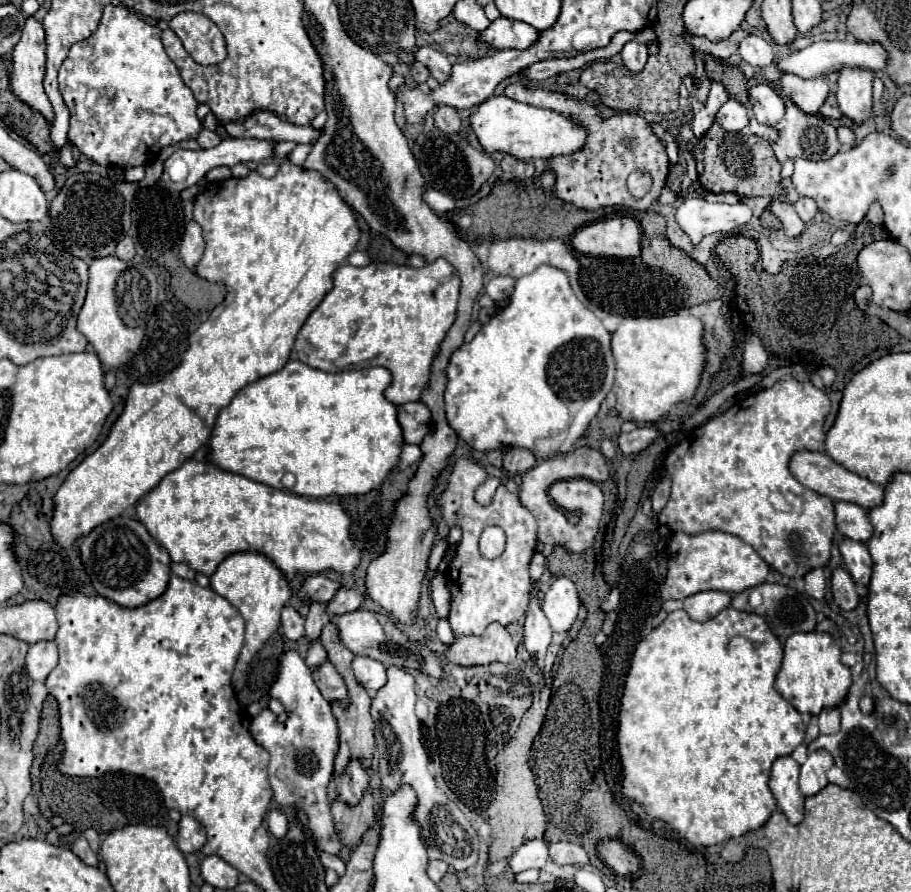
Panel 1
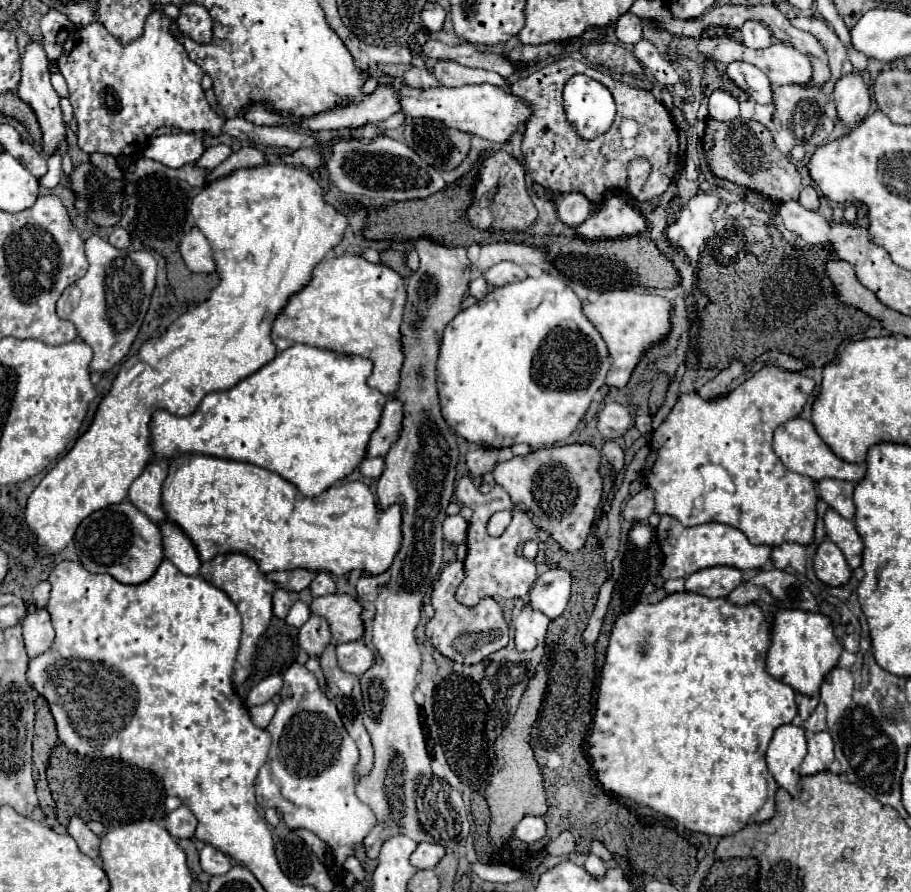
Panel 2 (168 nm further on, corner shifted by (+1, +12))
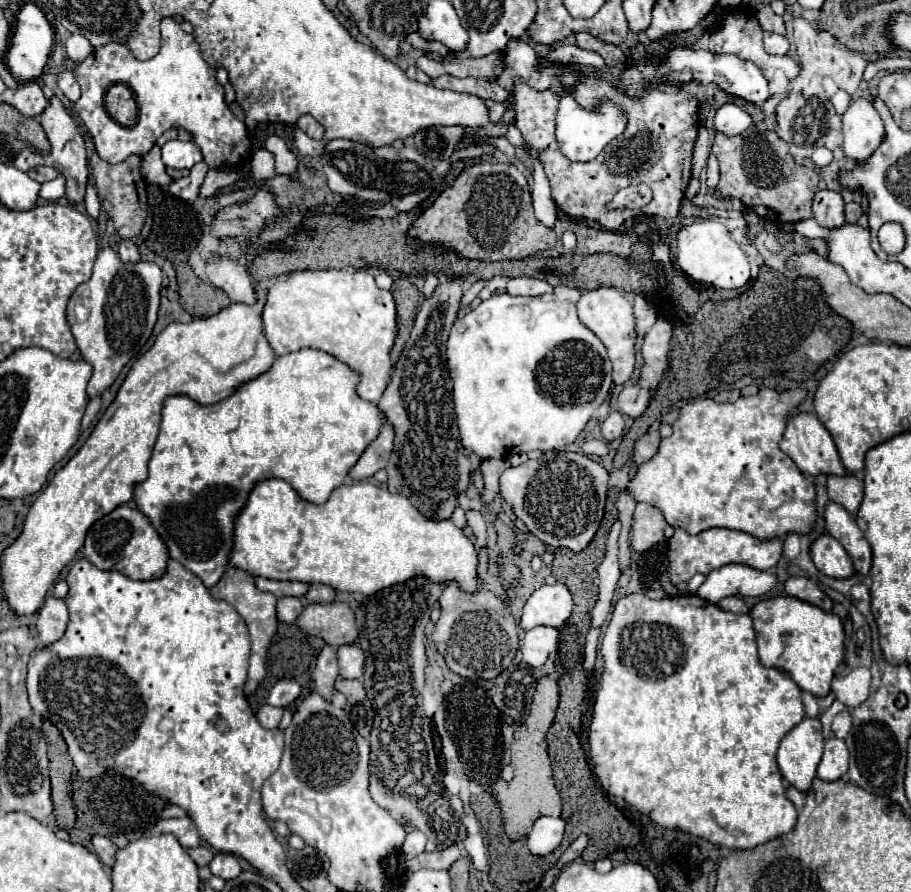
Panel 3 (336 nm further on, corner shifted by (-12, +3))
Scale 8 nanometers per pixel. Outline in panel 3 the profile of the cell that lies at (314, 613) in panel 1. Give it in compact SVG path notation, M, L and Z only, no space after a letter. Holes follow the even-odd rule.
M325 646L317 658L317 666L313 670L313 690L323 696L325 700L331 700L335 694L335 680L339 676L337 668L337 656L331 646Z

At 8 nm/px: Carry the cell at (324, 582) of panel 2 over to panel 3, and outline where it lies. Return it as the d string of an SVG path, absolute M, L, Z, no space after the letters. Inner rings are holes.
M311 584L305 598L309 602L333 602L335 590L331 586L325 586L325 584Z

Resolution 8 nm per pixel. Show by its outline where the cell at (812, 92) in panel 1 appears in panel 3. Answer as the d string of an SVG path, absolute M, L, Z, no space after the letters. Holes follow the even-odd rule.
M737 6L733 10L729 10L725 16L723 16L723 22L719 26L719 30L715 30L711 36L709 36L709 50L715 52L715 54L735 54L743 60L749 60L753 62L761 72L763 76L769 80L775 70L783 70L787 74L787 78L795 78L799 74L799 64L789 58L789 56L771 56L763 50L763 30L761 30L761 24L757 20L757 16L753 16L753 10L751 8L745 8L745 6Z

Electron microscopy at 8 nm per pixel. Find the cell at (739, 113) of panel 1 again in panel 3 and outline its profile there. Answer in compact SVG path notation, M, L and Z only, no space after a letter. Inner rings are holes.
M725 104L715 114L715 130L725 136L737 136L751 124L751 116L735 104Z

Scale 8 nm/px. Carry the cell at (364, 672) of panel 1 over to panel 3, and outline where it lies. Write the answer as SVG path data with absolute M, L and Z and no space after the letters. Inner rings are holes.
M345 644L337 648L339 676L343 678L361 678L365 666L365 654L357 644Z

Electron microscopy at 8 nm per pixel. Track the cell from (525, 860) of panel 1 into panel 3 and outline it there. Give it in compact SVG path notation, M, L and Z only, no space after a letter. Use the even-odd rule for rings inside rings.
M541 816L535 820L533 830L529 832L529 850L535 856L543 856L553 852L565 834L565 822L563 818L551 818L551 816Z

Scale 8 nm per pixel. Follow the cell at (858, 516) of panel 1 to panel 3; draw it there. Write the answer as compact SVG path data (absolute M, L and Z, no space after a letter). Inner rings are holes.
M859 474L827 476L827 494L833 502L845 506L845 510L855 516L863 500L863 478Z

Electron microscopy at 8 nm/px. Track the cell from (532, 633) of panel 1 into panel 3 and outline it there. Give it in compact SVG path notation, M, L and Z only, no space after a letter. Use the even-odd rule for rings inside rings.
M537 626L529 630L521 642L523 662L527 662L533 668L539 668L547 662L549 654L557 652L557 646L559 646L559 632L555 628Z

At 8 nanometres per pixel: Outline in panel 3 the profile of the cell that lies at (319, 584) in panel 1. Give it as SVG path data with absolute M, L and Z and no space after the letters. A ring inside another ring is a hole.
M255 576L255 586L261 592L271 592L275 598L283 596L303 596L307 592L307 584L303 582L279 582L279 580L265 580L261 576Z

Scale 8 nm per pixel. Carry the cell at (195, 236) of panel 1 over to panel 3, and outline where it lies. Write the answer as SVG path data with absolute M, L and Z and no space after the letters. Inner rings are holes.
M215 258L213 262L207 264L207 278L213 286L227 292L231 302L249 304L249 306L257 302L251 278L241 262L229 258Z

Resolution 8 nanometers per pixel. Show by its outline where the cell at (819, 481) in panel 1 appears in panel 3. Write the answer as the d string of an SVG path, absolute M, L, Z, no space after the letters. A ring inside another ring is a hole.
M795 414L787 420L787 428L785 434L781 438L781 450L797 464L797 468L801 472L807 472L811 476L817 474L835 474L835 476L843 476L847 474L847 470L841 466L835 442L831 438L831 434L827 432L827 428L819 422L819 418L815 414Z

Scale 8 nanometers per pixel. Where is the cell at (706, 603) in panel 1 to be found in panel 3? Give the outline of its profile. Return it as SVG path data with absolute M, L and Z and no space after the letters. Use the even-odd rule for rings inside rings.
M727 564L713 570L697 588L697 596L715 604L727 596L763 596L777 584L777 574L745 564Z

